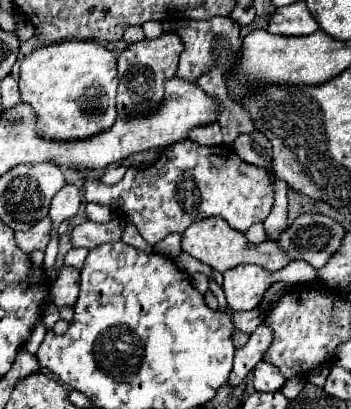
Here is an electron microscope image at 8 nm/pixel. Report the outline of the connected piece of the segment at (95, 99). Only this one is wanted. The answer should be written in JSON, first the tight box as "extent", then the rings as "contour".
{"extent":[19,40,117,142],"contour":[[[65,40],[49,46],[41,46],[27,54],[21,62],[19,70],[19,92],[21,100],[27,102],[37,116],[37,136],[43,140],[55,142],[71,142],[71,140],[87,140],[97,136],[117,120],[117,58],[105,46],[89,40]]]}

